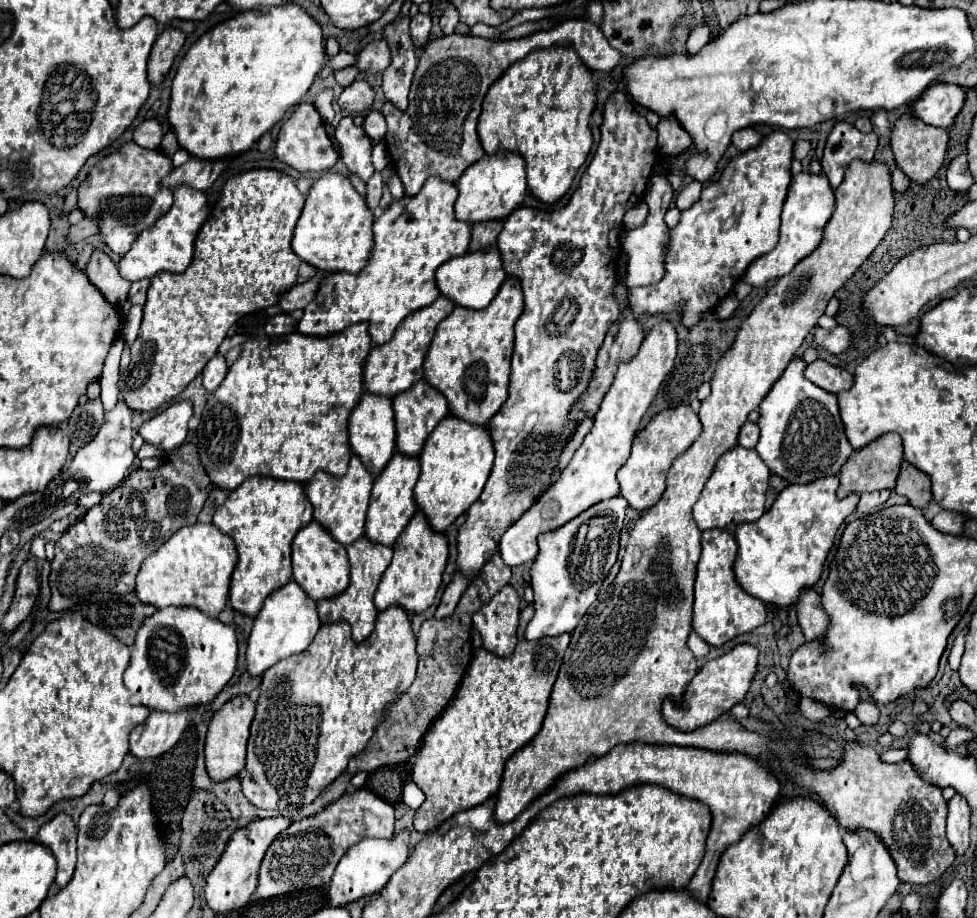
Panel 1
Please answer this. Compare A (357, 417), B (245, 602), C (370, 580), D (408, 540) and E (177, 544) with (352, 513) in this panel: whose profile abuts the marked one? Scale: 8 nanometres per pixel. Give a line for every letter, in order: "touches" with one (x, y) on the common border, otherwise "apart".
A: touches (363, 465)
B: touches (309, 502)
C: touches (355, 541)
D: apart
E: apart

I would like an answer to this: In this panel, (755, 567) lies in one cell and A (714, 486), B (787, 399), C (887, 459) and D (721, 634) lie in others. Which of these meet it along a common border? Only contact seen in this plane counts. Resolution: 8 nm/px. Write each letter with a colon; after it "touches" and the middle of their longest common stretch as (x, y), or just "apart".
A: touches (754, 520)
B: touches (813, 480)
C: touches (844, 496)
D: touches (737, 581)

